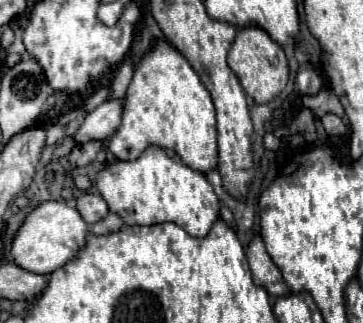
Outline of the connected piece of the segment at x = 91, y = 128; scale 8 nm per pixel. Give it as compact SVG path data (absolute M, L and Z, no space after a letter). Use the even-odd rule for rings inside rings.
M104 101L92 113L86 115L82 127L72 135L74 141L90 141L100 135L114 135L120 125L122 115L122 101Z

